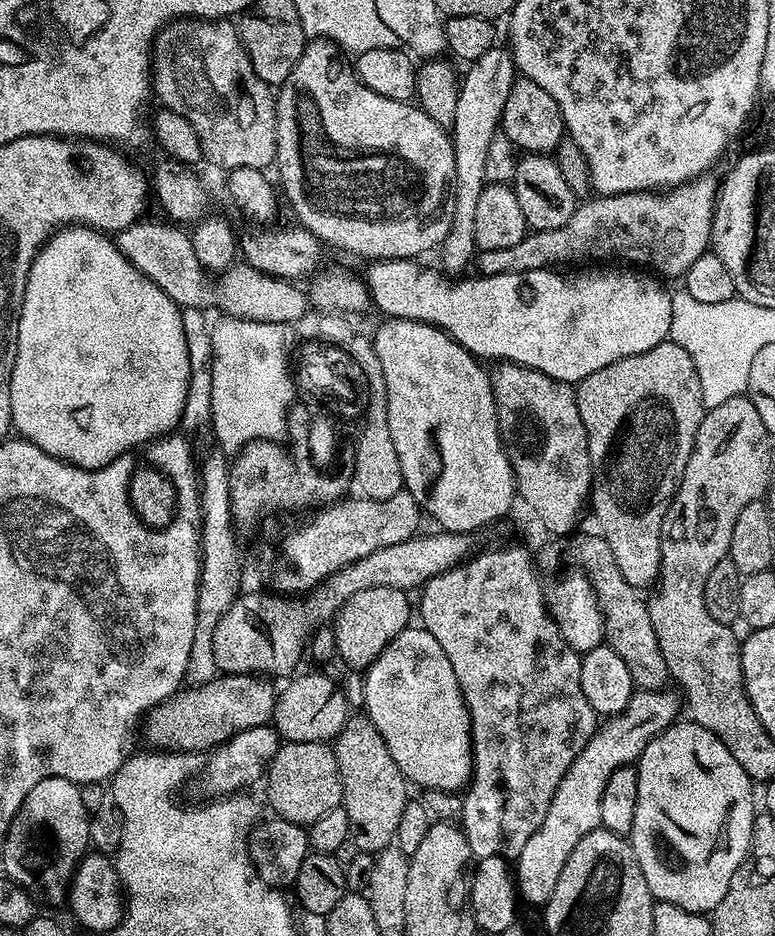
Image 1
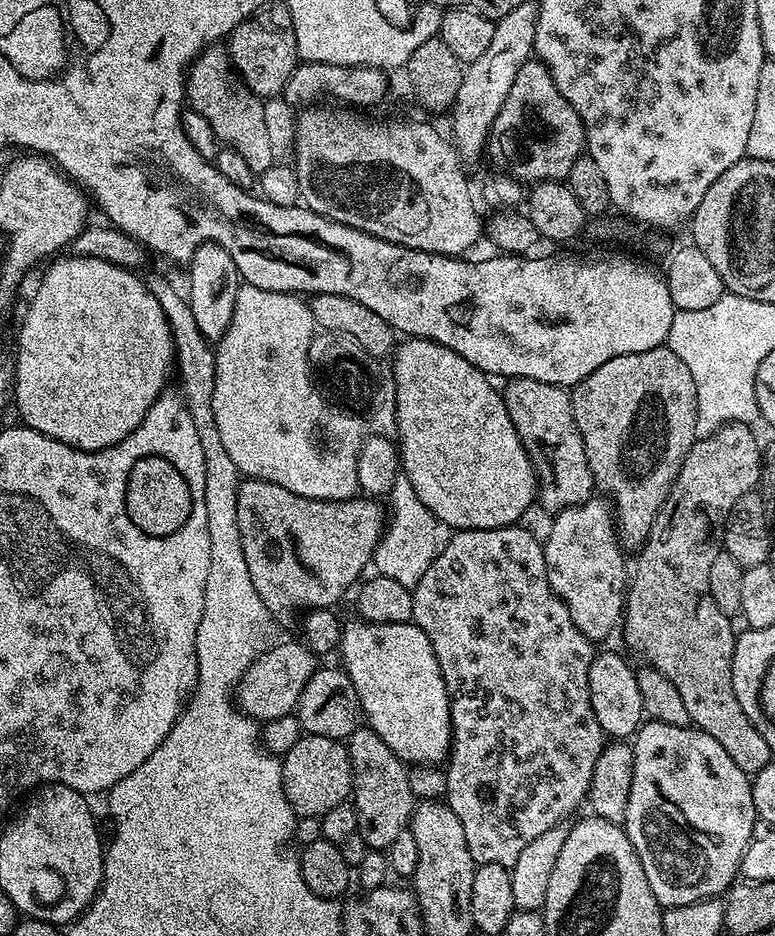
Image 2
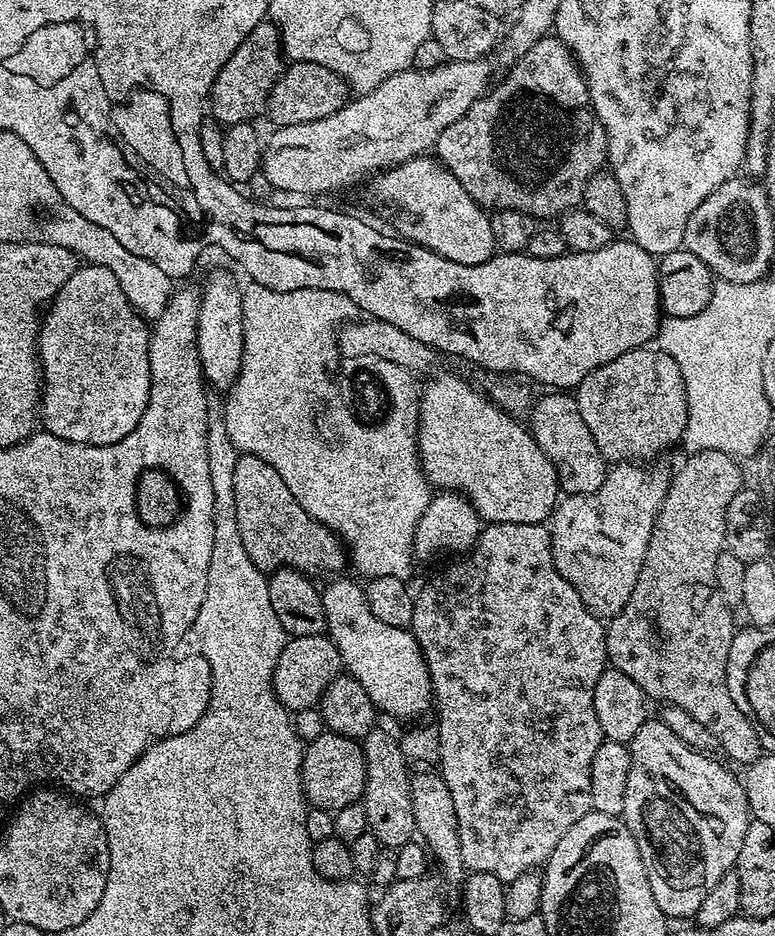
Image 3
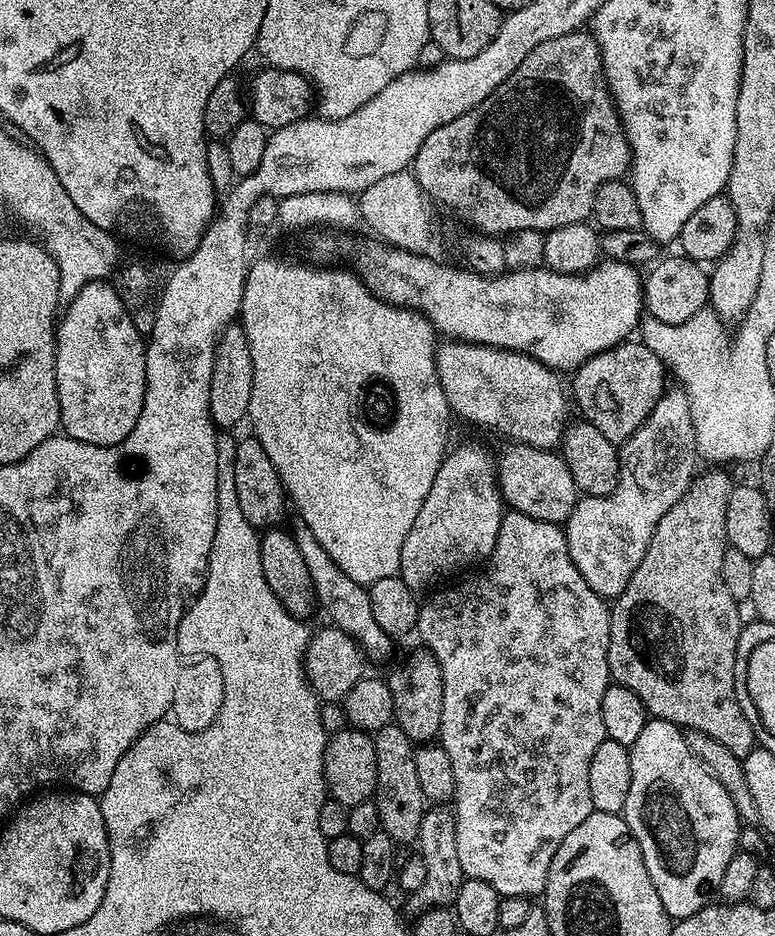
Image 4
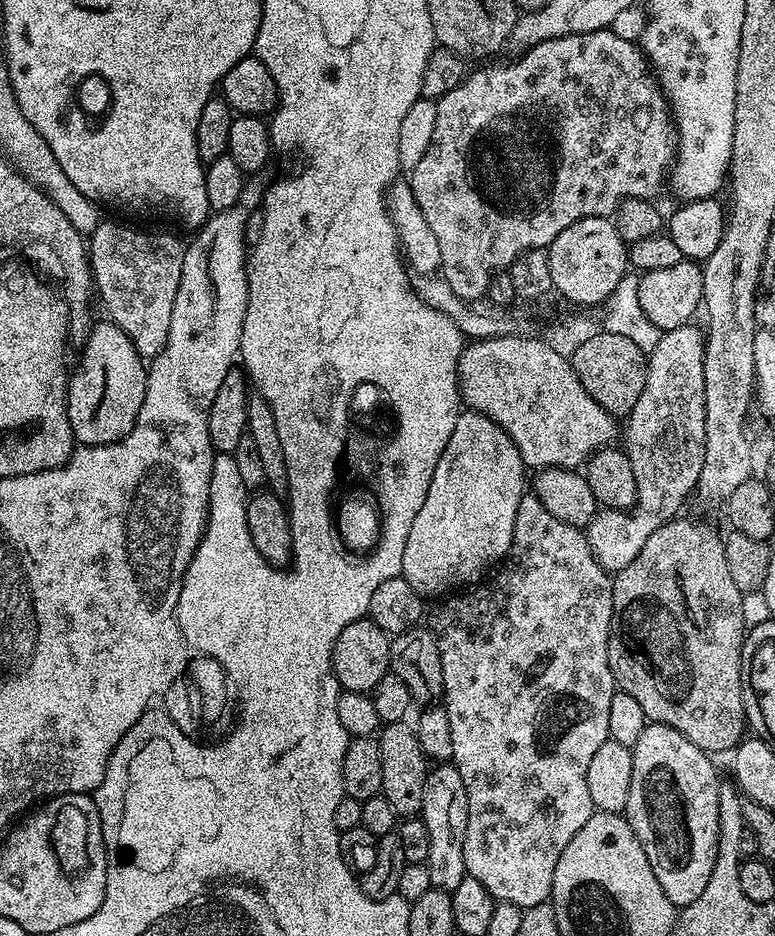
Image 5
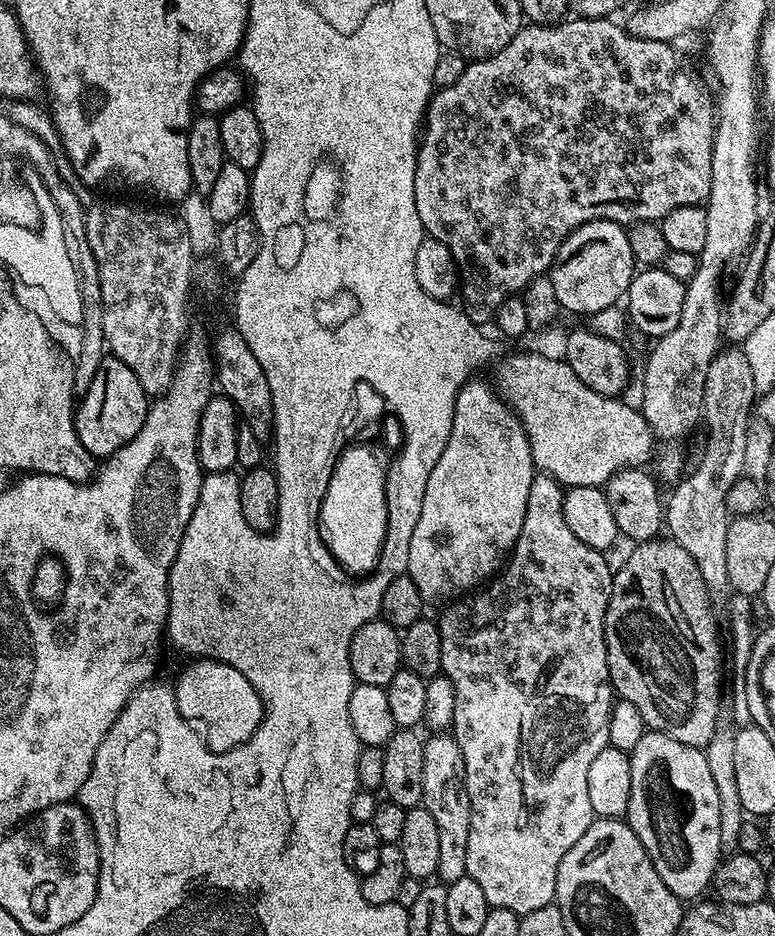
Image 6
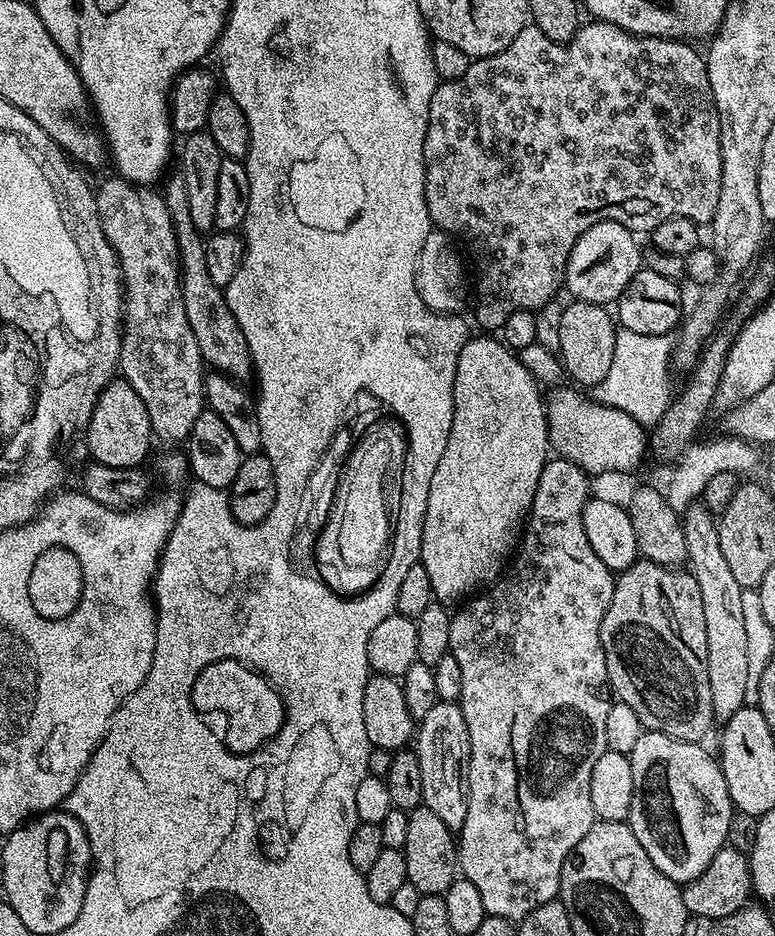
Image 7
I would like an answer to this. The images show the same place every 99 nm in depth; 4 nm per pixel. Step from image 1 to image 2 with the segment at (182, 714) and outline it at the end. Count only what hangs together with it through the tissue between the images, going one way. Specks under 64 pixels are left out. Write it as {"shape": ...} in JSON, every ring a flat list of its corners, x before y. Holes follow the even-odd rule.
{"shape":[[304,643,275,644,256,657,236,688,234,703,237,709,257,722,293,715,302,690,306,690,306,682,310,682,318,667,318,657]]}

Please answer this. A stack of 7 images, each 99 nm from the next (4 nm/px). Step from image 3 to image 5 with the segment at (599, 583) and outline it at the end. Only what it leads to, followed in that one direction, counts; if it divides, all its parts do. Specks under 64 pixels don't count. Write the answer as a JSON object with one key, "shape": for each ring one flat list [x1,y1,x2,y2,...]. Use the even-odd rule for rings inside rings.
{"shape":[[689,322,678,326,674,330,663,333,658,342,658,346,654,346,652,352,647,353,648,369,646,370,646,386,642,386,642,395,638,398,638,402,634,402,634,410,628,413,626,423,628,429,623,429,623,436,628,438,626,451,630,458,630,466,634,466,634,482,636,483,636,504,627,510,622,508,605,508,597,511,592,517,592,521,586,526,586,535,588,537,588,546,592,551,593,558,598,561,604,571,609,574,621,572,626,566,630,566,630,562,634,562,634,558,638,558,638,550,642,550,642,546,646,546,646,538,650,538,650,534,654,534,654,530,658,530,667,524,669,520,677,519,680,507,684,504,687,496,691,497,696,491,696,483,702,474,702,458,706,458,706,398,704,397,704,337,705,333,695,328,695,323]]}

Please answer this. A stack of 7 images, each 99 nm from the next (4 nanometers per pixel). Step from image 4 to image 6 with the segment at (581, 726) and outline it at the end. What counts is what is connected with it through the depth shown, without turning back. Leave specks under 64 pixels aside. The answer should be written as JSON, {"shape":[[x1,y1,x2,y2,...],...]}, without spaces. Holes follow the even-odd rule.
{"shape":[[537,471,530,482,526,518,522,518,522,534,518,534,506,567,487,586,449,603,443,609,445,612,438,616,442,634,440,672,448,676,450,682,454,682,454,722,450,735,458,742,458,750,462,750,466,794,470,798,470,838,466,838,466,874,474,878,474,882,478,882,482,894,486,894,489,908,514,910,519,917,530,914,530,910,542,910,542,906,555,901,558,866,566,850,570,850,570,846,574,846,574,842,578,842,578,838,582,838,582,834,586,834,586,830,592,825,594,817,586,777,596,755,609,747,610,714,614,703,614,689,608,678,608,655,604,637,604,623,612,593,614,568,613,565,608,565,608,560,604,557,607,555,601,549,586,546,586,542,582,542,582,538,578,538,571,532,570,526,566,526,566,518,562,514,564,494,565,489,555,478]]}

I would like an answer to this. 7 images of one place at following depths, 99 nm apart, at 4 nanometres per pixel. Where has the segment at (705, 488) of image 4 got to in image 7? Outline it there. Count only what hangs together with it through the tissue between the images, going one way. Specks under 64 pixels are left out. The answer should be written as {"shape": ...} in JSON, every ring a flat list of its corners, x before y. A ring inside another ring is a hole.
{"shape":[[643,558,637,559,636,563,631,564,625,572,619,573,615,577,615,582,610,606,602,618,602,626,600,627,602,650,606,654,608,683,614,696,614,691,616,691,615,699,621,704,632,707,634,714,638,714,638,718,644,723,645,729,661,732,676,740,703,741,703,736,711,730,712,724,714,725,714,717,710,702,710,678,706,678,706,617,702,615,702,594,698,594,698,582,692,577,691,571,666,564,655,564]]}

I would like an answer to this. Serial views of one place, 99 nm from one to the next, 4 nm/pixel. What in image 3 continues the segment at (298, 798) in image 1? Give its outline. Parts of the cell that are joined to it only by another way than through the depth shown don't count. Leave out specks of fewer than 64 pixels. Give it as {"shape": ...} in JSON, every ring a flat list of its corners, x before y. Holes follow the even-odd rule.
{"shape":[[325,730,318,738,307,741,302,758,302,786,304,798,314,808,324,808,335,814,342,806,361,803,366,786,366,758,361,741,351,740,337,732]]}

